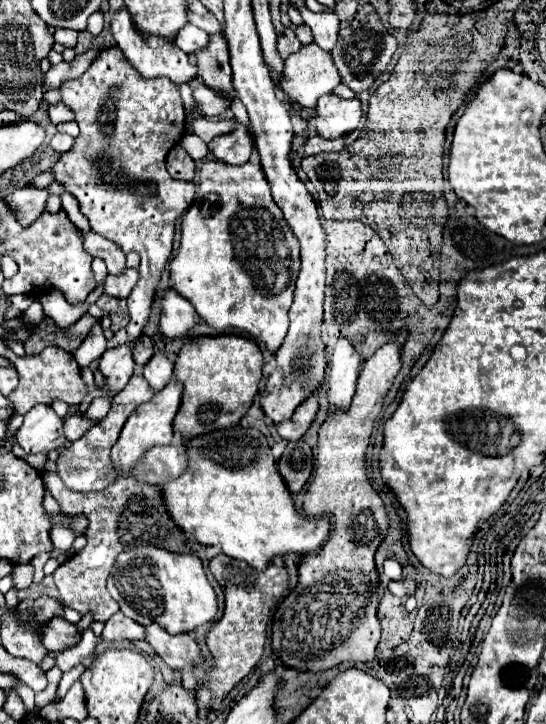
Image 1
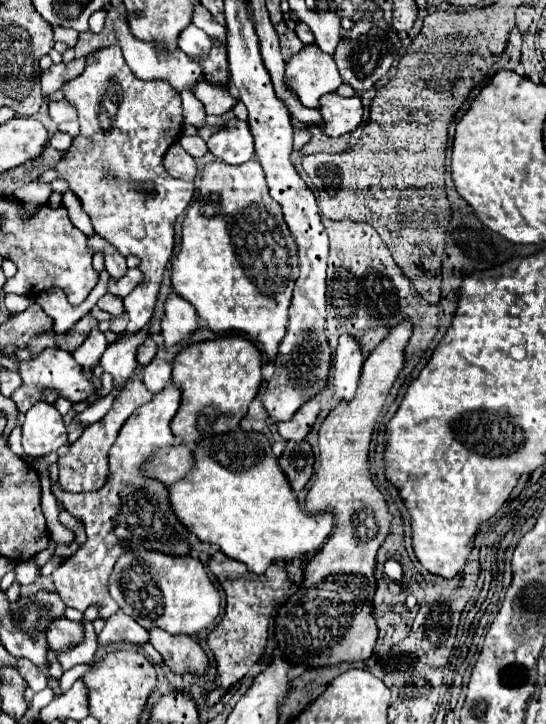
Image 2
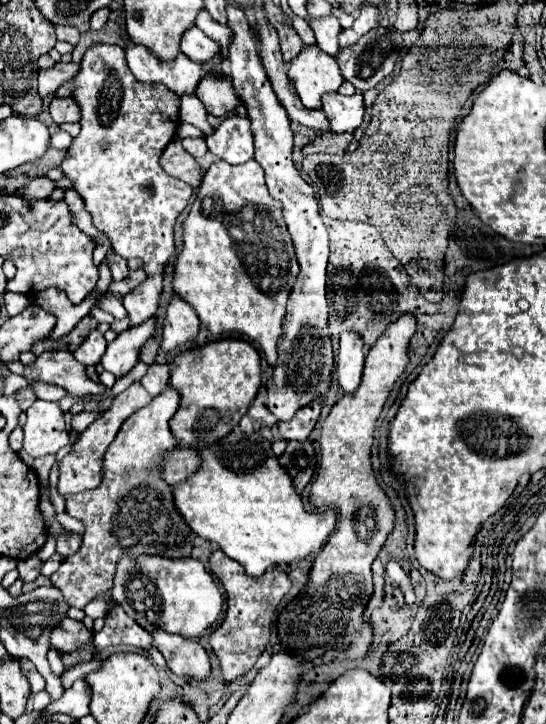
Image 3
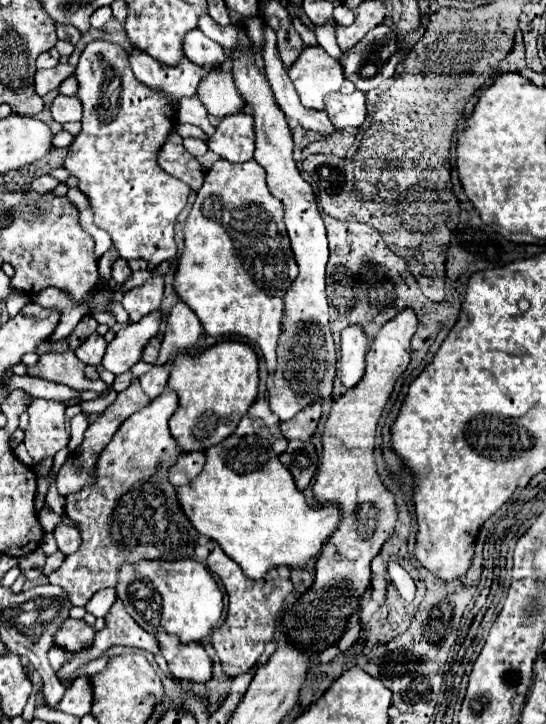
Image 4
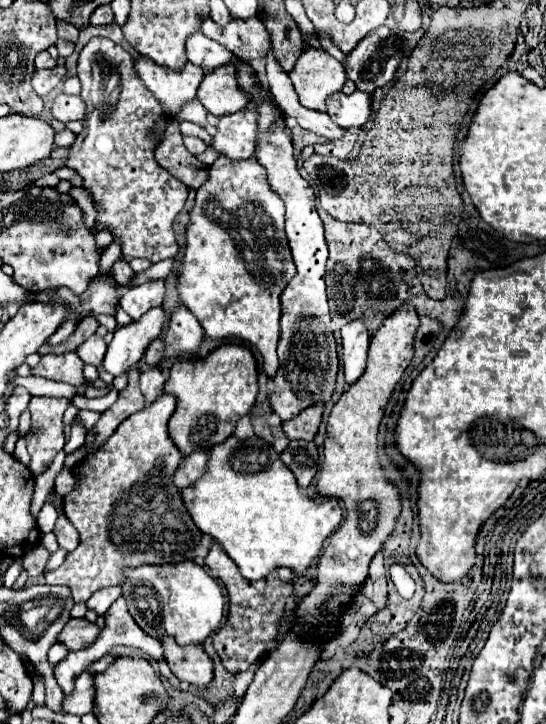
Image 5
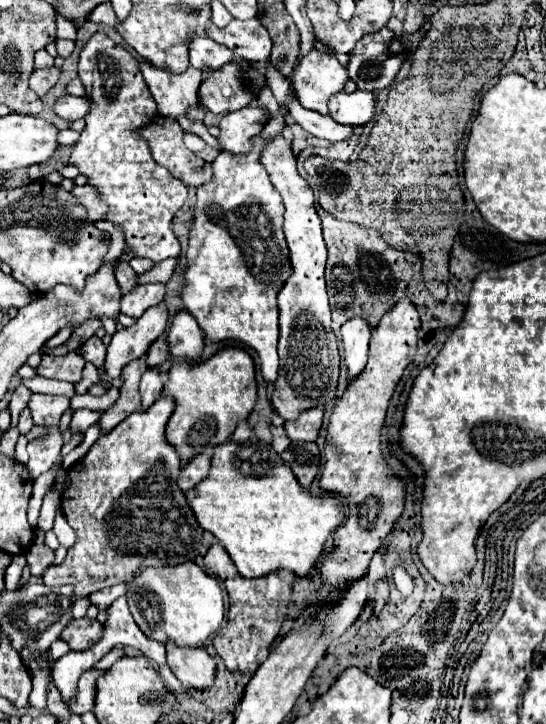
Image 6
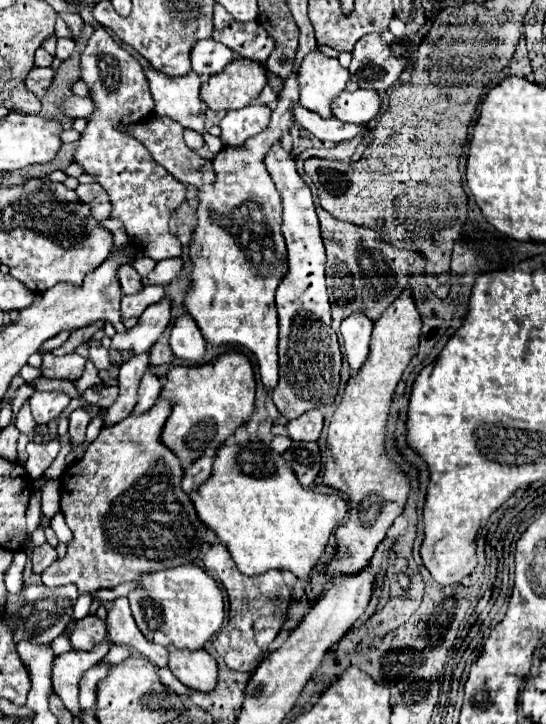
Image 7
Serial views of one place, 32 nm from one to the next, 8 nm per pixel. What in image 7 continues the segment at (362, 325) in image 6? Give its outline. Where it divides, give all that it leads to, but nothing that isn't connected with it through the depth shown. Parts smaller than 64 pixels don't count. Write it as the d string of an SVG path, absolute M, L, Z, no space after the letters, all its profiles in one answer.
M352 312L340 324L340 334L344 338L346 358L350 362L350 374L356 374L368 356L372 320L364 316L364 312Z

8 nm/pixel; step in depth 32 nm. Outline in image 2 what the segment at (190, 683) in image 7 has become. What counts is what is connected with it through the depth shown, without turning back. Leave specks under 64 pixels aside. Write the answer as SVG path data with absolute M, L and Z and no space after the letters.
M150 628L150 644L162 654L166 666L174 674L198 674L204 676L210 668L206 652L190 636L172 636L162 628Z

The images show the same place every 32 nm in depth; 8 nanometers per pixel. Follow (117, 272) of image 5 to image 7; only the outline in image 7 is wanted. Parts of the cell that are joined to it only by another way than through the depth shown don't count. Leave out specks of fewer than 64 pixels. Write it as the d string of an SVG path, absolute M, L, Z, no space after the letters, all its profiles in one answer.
M124 264L120 270L118 270L118 280L120 280L120 286L122 286L122 292L126 296L132 296L136 292L140 292L140 288L144 286L142 284L142 276L128 264Z

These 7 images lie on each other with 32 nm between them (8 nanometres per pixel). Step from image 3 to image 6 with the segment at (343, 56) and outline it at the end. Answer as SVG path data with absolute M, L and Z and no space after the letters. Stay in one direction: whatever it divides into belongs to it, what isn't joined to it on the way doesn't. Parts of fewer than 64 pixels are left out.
M382 28L380 32L364 36L356 48L350 54L350 64L348 64L348 76L358 84L360 90L384 90L394 84L402 64L414 56L414 44L408 40L406 34L396 36L392 30Z

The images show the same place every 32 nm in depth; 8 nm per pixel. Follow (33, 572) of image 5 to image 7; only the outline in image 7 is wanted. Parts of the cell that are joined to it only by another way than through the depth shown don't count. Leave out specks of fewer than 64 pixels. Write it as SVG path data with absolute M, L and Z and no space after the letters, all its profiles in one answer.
M44 542L42 546L36 546L36 548L34 548L34 556L32 556L34 572L44 572L56 558L58 558L56 548L50 546L48 542Z

